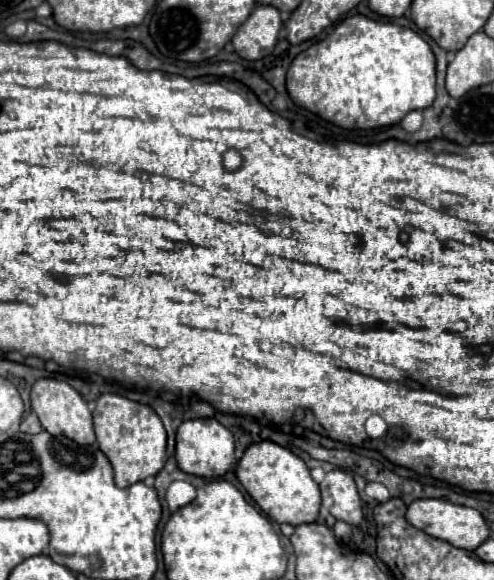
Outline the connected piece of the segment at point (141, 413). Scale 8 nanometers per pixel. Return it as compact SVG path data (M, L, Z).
M102 394L94 408L94 432L100 450L114 468L114 482L118 488L142 482L162 470L166 458L166 430L150 406L132 402L120 394Z

